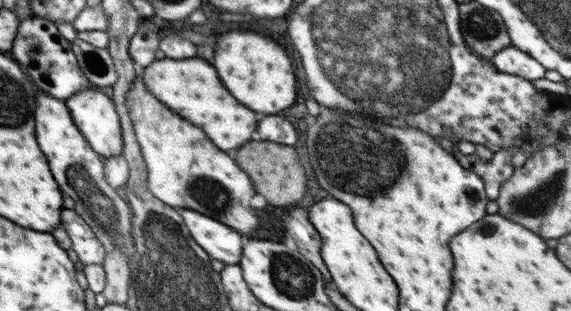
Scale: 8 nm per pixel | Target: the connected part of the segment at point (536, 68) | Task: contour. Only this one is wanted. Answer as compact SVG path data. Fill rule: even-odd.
M513 46L498 51L493 56L492 62L500 73L517 75L530 81L543 78L547 71L538 60Z

